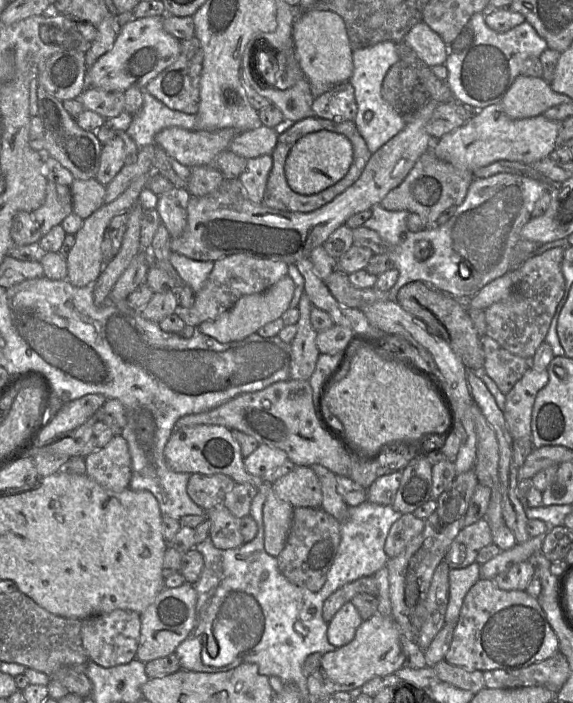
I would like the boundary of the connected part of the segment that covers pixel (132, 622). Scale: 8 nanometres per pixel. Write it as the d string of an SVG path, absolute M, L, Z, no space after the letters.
M120 609L82 620L82 644L89 660L105 668L131 662L140 644L140 628L140 614Z

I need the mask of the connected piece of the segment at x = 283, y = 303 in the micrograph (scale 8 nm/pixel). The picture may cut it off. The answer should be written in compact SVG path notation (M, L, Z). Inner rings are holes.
M286 275L267 290L241 297L229 310L214 320L208 320L198 326L198 330L220 343L242 340L256 333L259 328L280 318L289 308L294 296L295 283Z

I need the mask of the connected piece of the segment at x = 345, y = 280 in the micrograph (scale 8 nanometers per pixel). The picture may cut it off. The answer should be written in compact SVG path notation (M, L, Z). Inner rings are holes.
M396 268L390 269L378 276L374 287L365 289L353 286L349 275L338 270L326 278L324 283L340 304L350 308L363 309L376 302L390 299L389 291L397 282L399 272Z

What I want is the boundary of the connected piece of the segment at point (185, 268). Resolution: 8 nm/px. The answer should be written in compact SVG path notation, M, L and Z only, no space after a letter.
M172 252L169 262L176 270L184 284L190 286L195 293L198 293L206 283L213 267L213 261L197 261Z

